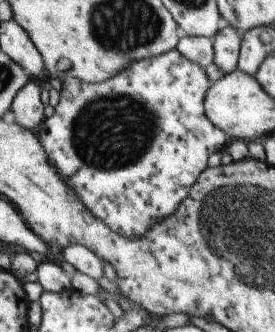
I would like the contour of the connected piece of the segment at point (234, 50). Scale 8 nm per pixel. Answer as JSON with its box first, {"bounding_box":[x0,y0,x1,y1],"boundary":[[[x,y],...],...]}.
{"bounding_box":[212,24,242,74],"boundary":[[[223,24],[212,40],[215,49],[215,64],[226,74],[236,71],[239,68],[242,33],[232,25]]]}

